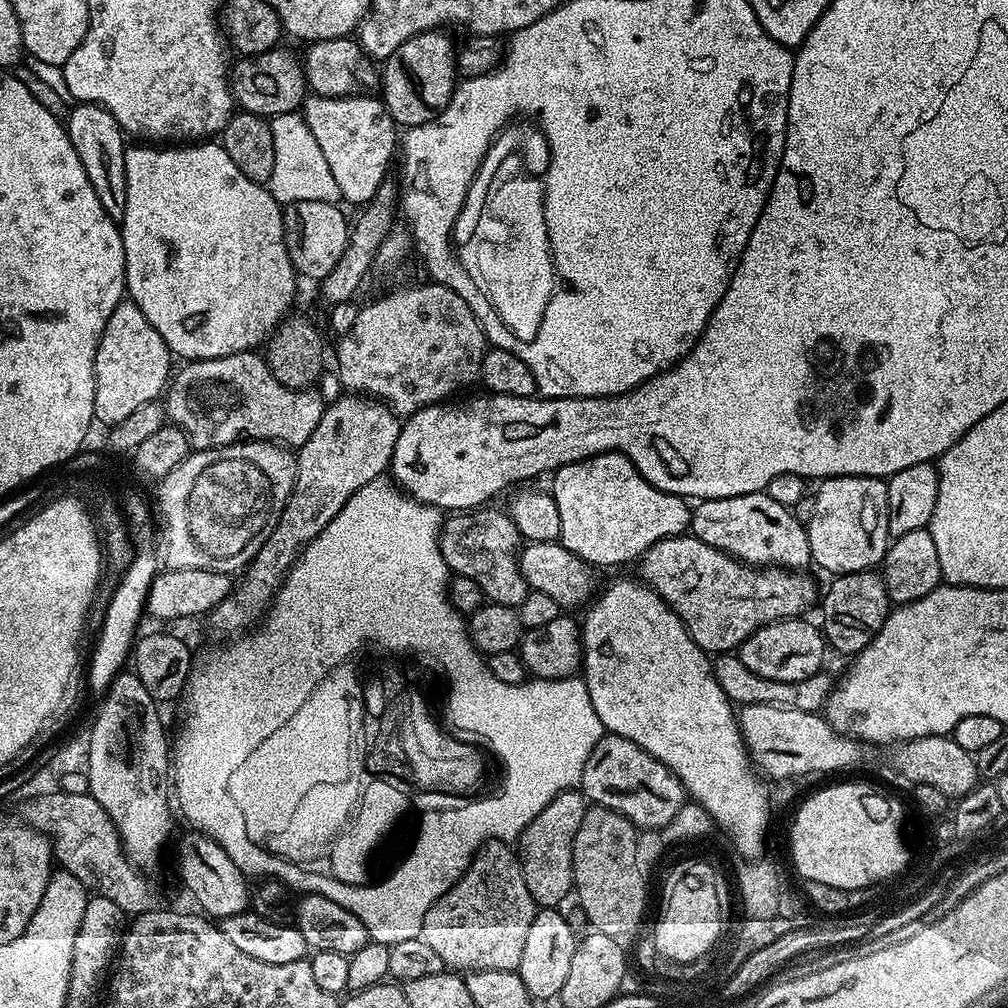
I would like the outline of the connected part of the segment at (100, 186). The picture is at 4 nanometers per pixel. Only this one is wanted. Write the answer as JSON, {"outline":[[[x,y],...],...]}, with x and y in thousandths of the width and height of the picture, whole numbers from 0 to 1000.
{"outline":[[[79,101],[74,106],[67,119],[65,115],[69,145],[73,145],[73,153],[77,153],[78,159],[81,160],[85,177],[89,177],[93,192],[97,192],[97,200],[101,200],[101,208],[105,208],[105,212],[109,212],[111,218],[122,219],[125,212],[124,132],[119,130],[113,113],[109,113],[109,109],[105,109],[100,103]]]}

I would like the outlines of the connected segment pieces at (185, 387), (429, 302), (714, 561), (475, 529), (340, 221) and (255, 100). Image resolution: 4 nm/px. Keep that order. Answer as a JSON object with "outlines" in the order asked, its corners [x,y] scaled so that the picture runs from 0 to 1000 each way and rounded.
{"outlines":[[[[249,348],[211,357],[192,357],[170,374],[161,397],[163,408],[166,416],[182,427],[191,445],[222,444],[239,435],[297,442],[312,431],[323,397],[313,387],[280,383],[266,366],[265,356],[254,352],[258,351]]],[[[424,280],[425,282],[413,282],[410,286],[401,286],[398,290],[389,290],[386,294],[381,294],[378,298],[370,300],[366,306],[363,304],[357,306],[354,317],[351,323],[347,323],[347,327],[341,334],[334,336],[333,341],[333,361],[337,364],[337,377],[342,381],[344,388],[349,391],[356,391],[362,395],[372,395],[385,402],[394,413],[404,415],[409,413],[415,407],[419,407],[428,401],[435,401],[443,398],[451,389],[456,389],[459,385],[464,385],[469,380],[475,378],[476,368],[478,367],[478,355],[484,348],[486,341],[480,335],[480,328],[474,319],[474,315],[470,315],[470,308],[466,308],[466,304],[462,304],[462,300],[458,296],[454,296],[454,292],[450,292],[450,288],[446,288],[442,284],[432,280]]],[[[680,530],[654,536],[633,557],[634,574],[657,592],[667,602],[667,607],[681,621],[683,631],[690,640],[703,649],[722,649],[733,644],[737,635],[744,633],[748,625],[770,615],[794,613],[806,598],[811,598],[812,583],[797,566],[780,563],[751,563],[727,556],[720,548],[696,538],[690,532]]],[[[464,506],[459,510],[448,510],[437,522],[437,549],[442,558],[445,568],[466,573],[480,586],[481,596],[497,599],[503,603],[515,604],[516,599],[525,589],[525,581],[516,568],[514,545],[518,534],[504,513],[503,507],[480,508],[484,506]]],[[[292,200],[281,203],[282,235],[284,248],[292,268],[302,277],[316,280],[335,264],[339,252],[345,243],[347,218],[341,215],[336,201],[327,200]]],[[[275,46],[268,52],[261,52],[255,56],[239,59],[238,64],[233,64],[228,75],[228,86],[233,102],[243,111],[251,111],[263,117],[269,117],[276,113],[295,110],[304,98],[304,82],[302,65],[297,59],[294,60],[286,52],[281,52],[281,47]]]]}

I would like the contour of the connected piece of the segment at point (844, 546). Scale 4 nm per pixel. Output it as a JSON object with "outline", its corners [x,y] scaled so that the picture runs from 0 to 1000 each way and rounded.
{"outline":[[[822,472],[813,477],[813,485],[805,493],[808,498],[808,510],[800,521],[802,533],[804,534],[804,546],[806,547],[806,560],[809,563],[818,563],[829,571],[838,571],[844,567],[860,567],[876,561],[877,552],[881,549],[883,533],[881,531],[881,477],[872,472]]]}

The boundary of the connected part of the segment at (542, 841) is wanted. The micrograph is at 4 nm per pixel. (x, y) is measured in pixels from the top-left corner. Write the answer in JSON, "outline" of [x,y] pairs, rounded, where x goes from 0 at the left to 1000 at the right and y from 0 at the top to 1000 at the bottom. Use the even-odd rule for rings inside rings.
{"outline":[[[564,784],[554,788],[542,800],[542,804],[538,804],[538,808],[534,808],[534,812],[530,812],[530,815],[526,815],[526,819],[520,821],[520,825],[514,831],[514,852],[516,862],[518,863],[518,871],[522,871],[522,883],[526,883],[528,893],[536,901],[551,901],[559,898],[559,893],[564,892],[565,886],[568,884],[567,879],[567,836],[569,835],[569,827],[573,827],[573,819],[577,819],[577,812],[581,805],[581,794],[574,785]]]}

